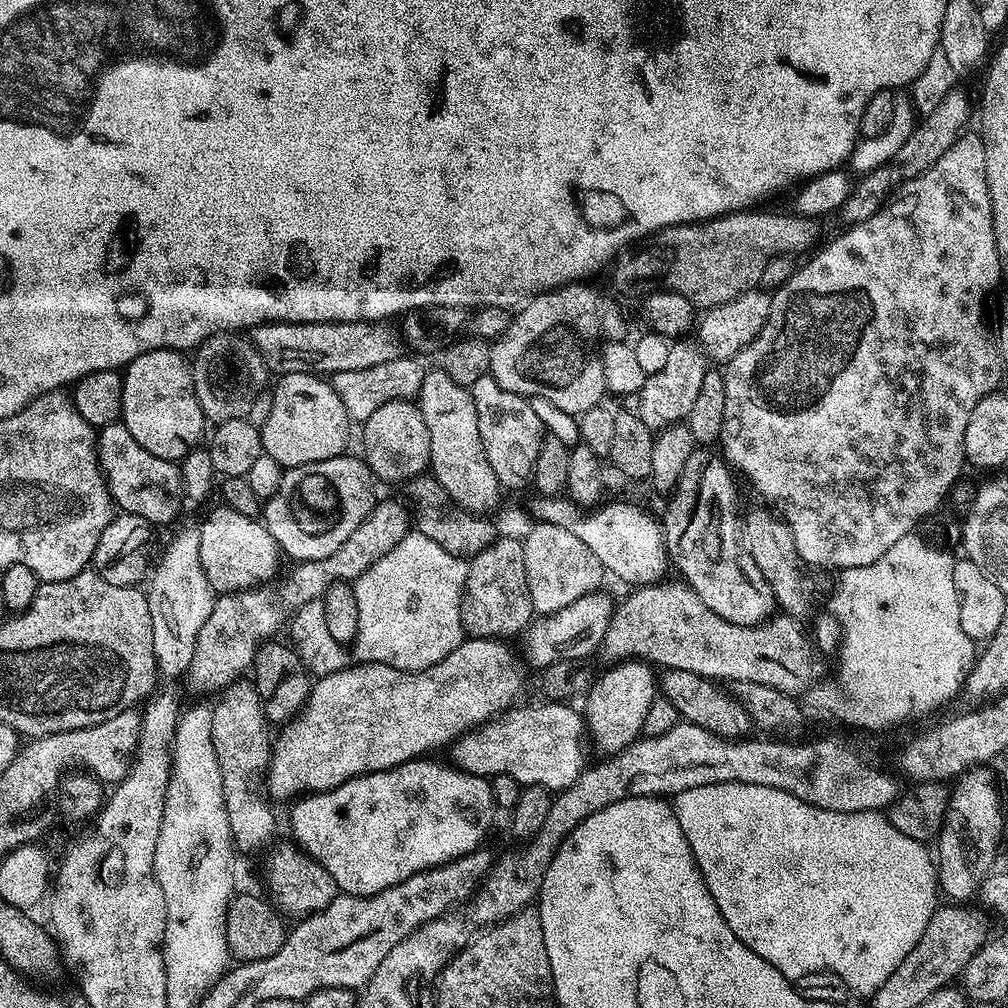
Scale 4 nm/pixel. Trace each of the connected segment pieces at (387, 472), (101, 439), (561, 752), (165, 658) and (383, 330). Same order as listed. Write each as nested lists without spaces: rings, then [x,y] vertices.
[[[411,400],[386,402],[386,406],[378,406],[378,410],[370,414],[370,418],[362,421],[362,428],[364,428],[362,456],[377,481],[407,482],[421,475],[429,467],[430,430],[426,430],[426,418],[422,418],[419,403]]]
[[[123,422],[99,429],[96,457],[100,459],[100,469],[108,481],[108,492],[120,512],[138,514],[138,518],[146,518],[153,526],[168,524],[179,514],[180,500],[184,496],[179,467],[173,461],[158,458],[158,454],[150,454],[150,450],[142,450]]]
[[[540,702],[537,708],[519,708],[513,706],[493,716],[485,724],[481,724],[457,736],[450,745],[452,751],[451,763],[461,772],[468,772],[472,776],[491,778],[510,774],[519,784],[540,784],[549,790],[559,790],[570,786],[584,771],[584,740],[586,744],[586,721],[579,711],[576,712],[564,702]]]
[[[199,527],[182,529],[169,542],[168,549],[161,556],[159,553],[154,571],[147,581],[146,595],[150,606],[150,622],[154,626],[156,669],[163,679],[165,676],[168,680],[180,680],[185,675],[194,655],[199,631],[210,616],[214,593],[206,578],[206,570],[202,570],[199,546]]]
[[[351,320],[350,322],[322,322],[321,324],[258,324],[251,329],[250,339],[258,350],[262,362],[269,373],[277,377],[299,372],[313,374],[331,374],[342,370],[366,370],[370,366],[379,366],[382,362],[390,362],[402,355],[402,340],[392,328],[384,322]]]

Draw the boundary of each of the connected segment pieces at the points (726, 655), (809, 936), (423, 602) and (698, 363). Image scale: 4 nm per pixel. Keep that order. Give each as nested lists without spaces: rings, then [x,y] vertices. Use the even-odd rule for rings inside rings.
[[[661,582],[658,584],[649,584],[647,586],[637,587],[635,590],[629,591],[632,593],[630,593],[629,596],[626,597],[625,600],[621,602],[621,604],[619,601],[619,603],[617,603],[615,605],[614,611],[612,613],[612,617],[610,618],[610,626],[608,627],[608,629],[606,630],[606,634],[604,635],[604,642],[603,642],[603,644],[600,645],[600,647],[598,649],[598,656],[601,656],[601,658],[605,660],[605,662],[606,662],[605,665],[615,666],[621,662],[632,662],[632,661],[644,662],[644,661],[647,661],[647,663],[652,666],[657,666],[656,664],[660,664],[659,667],[661,669],[677,668],[678,670],[690,670],[694,674],[698,674],[699,676],[706,676],[706,677],[708,677],[709,680],[715,680],[717,682],[725,682],[724,680],[728,680],[727,682],[735,682],[738,680],[745,680],[746,682],[762,682],[762,686],[770,686],[774,690],[782,690],[783,692],[786,692],[789,694],[801,694],[800,692],[806,691],[807,688],[811,686],[811,684],[812,684],[812,648],[813,648],[813,645],[810,643],[810,640],[809,640],[810,645],[808,645],[808,640],[806,637],[804,637],[803,630],[800,629],[800,628],[803,628],[801,621],[796,620],[793,616],[785,616],[783,614],[776,614],[776,615],[773,615],[771,617],[771,619],[769,619],[767,622],[765,622],[763,624],[756,624],[755,626],[738,626],[734,622],[726,622],[726,618],[718,618],[718,614],[714,614],[714,610],[710,610],[710,606],[706,606],[706,602],[702,602],[702,598],[698,598],[698,594],[696,593],[696,591],[694,589],[688,587],[687,583],[684,583],[684,582],[679,582],[680,584],[668,584],[668,583],[669,582]]]
[[[722,782],[710,786],[694,786],[685,792],[675,793],[674,807],[676,817],[682,826],[682,834],[686,834],[690,850],[694,854],[696,864],[700,868],[702,878],[716,899],[718,910],[722,918],[734,930],[734,934],[758,958],[766,958],[770,966],[774,966],[786,979],[795,981],[802,978],[802,974],[810,974],[814,970],[826,970],[838,974],[842,982],[846,982],[849,993],[865,998],[876,995],[878,989],[884,985],[902,966],[906,954],[914,950],[918,938],[922,938],[922,930],[926,930],[926,922],[936,913],[936,888],[938,892],[938,868],[934,863],[934,856],[927,852],[925,845],[914,838],[906,838],[902,830],[898,830],[883,811],[879,812],[835,812],[822,810],[808,804],[802,798],[794,798],[786,790],[778,790],[774,786],[750,786],[742,782]]]
[[[409,530],[402,542],[385,557],[374,562],[354,581],[358,598],[358,630],[351,645],[355,659],[370,664],[389,664],[403,672],[421,672],[446,658],[466,639],[460,606],[468,560],[452,556],[438,542],[430,542],[426,534]]]
[[[676,342],[672,349],[664,356],[660,369],[647,377],[640,389],[639,416],[646,426],[653,430],[668,428],[672,424],[679,424],[690,414],[690,406],[698,398],[698,390],[702,387],[702,378],[710,370],[706,357],[695,343]]]

